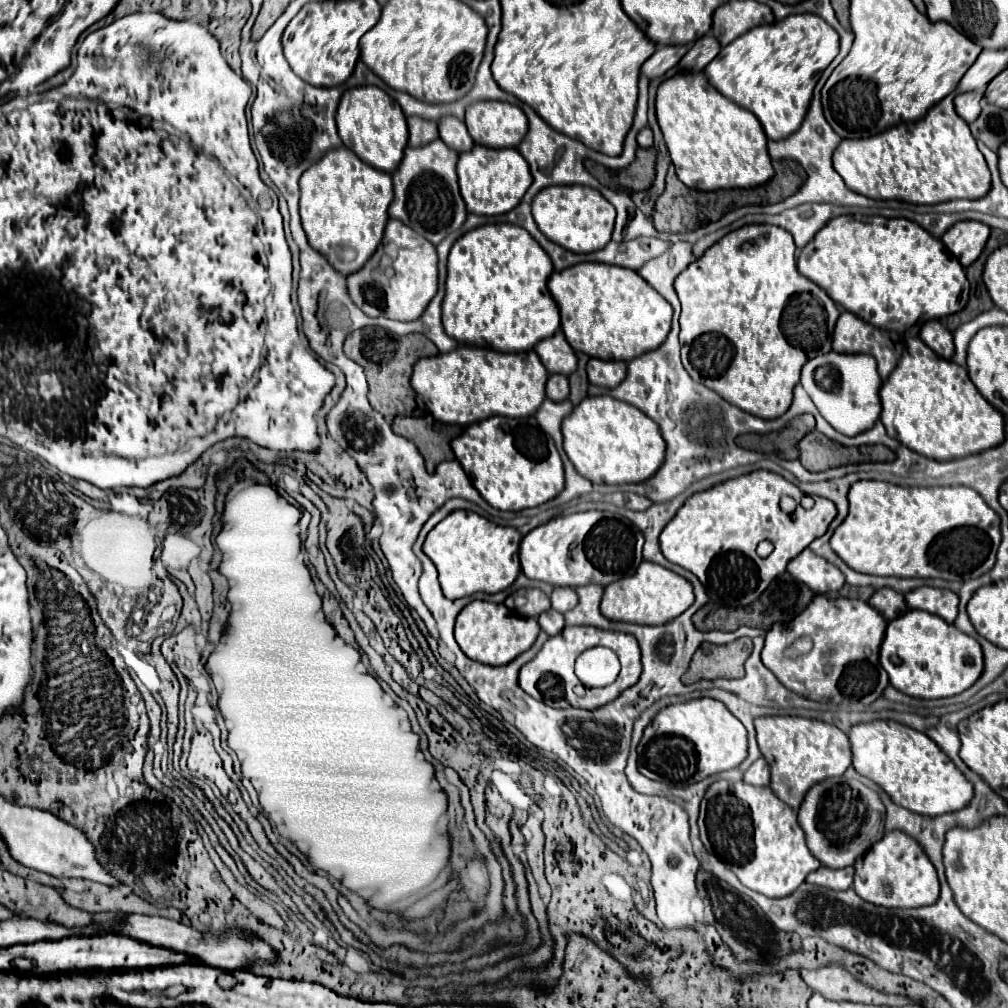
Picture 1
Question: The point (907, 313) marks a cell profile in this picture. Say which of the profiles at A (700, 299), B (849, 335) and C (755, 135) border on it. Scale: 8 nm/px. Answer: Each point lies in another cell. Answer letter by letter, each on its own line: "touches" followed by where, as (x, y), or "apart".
A: touches (814, 282)
B: touches (866, 321)
C: apart

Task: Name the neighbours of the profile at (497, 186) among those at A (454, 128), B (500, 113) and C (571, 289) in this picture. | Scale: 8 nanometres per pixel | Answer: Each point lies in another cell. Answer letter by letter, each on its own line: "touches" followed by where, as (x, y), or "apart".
A: touches (468, 150)
B: touches (495, 148)
C: apart

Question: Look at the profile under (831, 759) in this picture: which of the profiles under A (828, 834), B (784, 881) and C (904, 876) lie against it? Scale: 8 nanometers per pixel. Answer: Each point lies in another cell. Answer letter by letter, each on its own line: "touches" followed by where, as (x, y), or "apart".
A: touches (813, 785)
B: touches (782, 800)
C: apart

